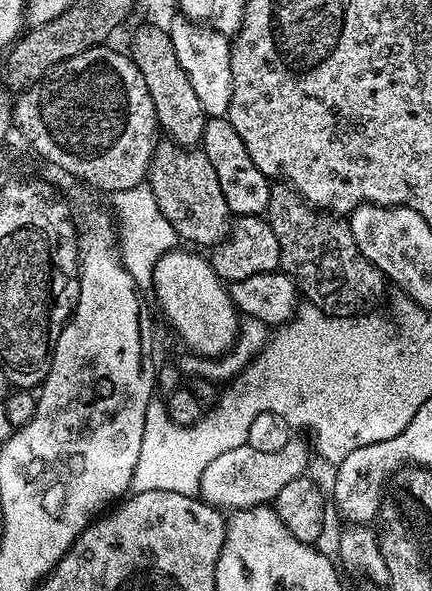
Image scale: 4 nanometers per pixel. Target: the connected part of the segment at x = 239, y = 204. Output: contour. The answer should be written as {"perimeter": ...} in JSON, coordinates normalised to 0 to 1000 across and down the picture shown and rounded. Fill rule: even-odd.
{"perimeter":[[[488,198],[479,203],[463,255],[481,276],[491,276],[500,303],[509,303],[509,323],[519,323],[519,343],[528,343],[535,362],[544,369],[606,367],[620,350],[630,306],[602,289],[602,283],[593,283],[593,276],[583,276],[583,262],[574,262],[530,198]]]}

